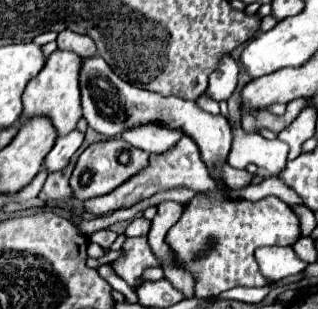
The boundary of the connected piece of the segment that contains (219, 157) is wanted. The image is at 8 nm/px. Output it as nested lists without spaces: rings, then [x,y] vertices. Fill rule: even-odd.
[[[100,56],[84,60],[82,72],[80,72],[80,90],[82,90],[84,118],[88,126],[106,138],[118,138],[122,132],[136,126],[160,124],[170,130],[182,130],[186,136],[190,136],[196,142],[206,166],[220,168],[228,158],[228,152],[232,146],[232,130],[228,120],[222,114],[212,116],[200,110],[196,102],[190,102],[178,96],[160,96],[160,94],[136,88],[120,80]]]

